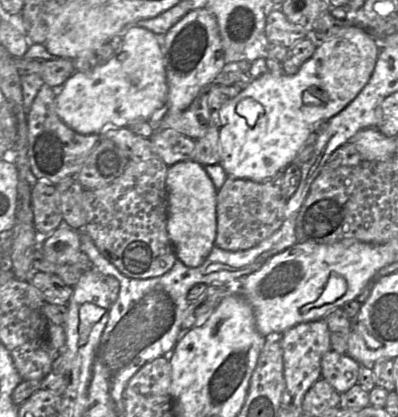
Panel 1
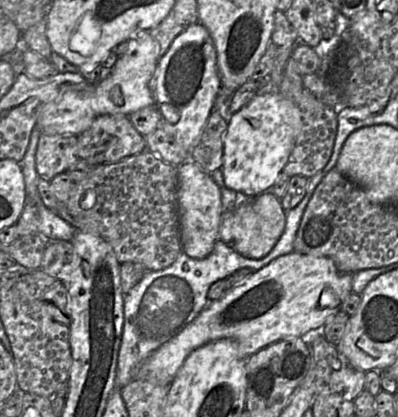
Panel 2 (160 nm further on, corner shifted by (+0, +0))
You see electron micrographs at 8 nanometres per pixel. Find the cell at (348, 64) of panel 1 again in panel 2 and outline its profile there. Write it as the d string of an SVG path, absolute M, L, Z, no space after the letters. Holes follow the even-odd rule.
M278 91L257 94L240 110L230 114L221 167L225 185L241 198L254 198L270 191L288 162L302 124L299 107Z

